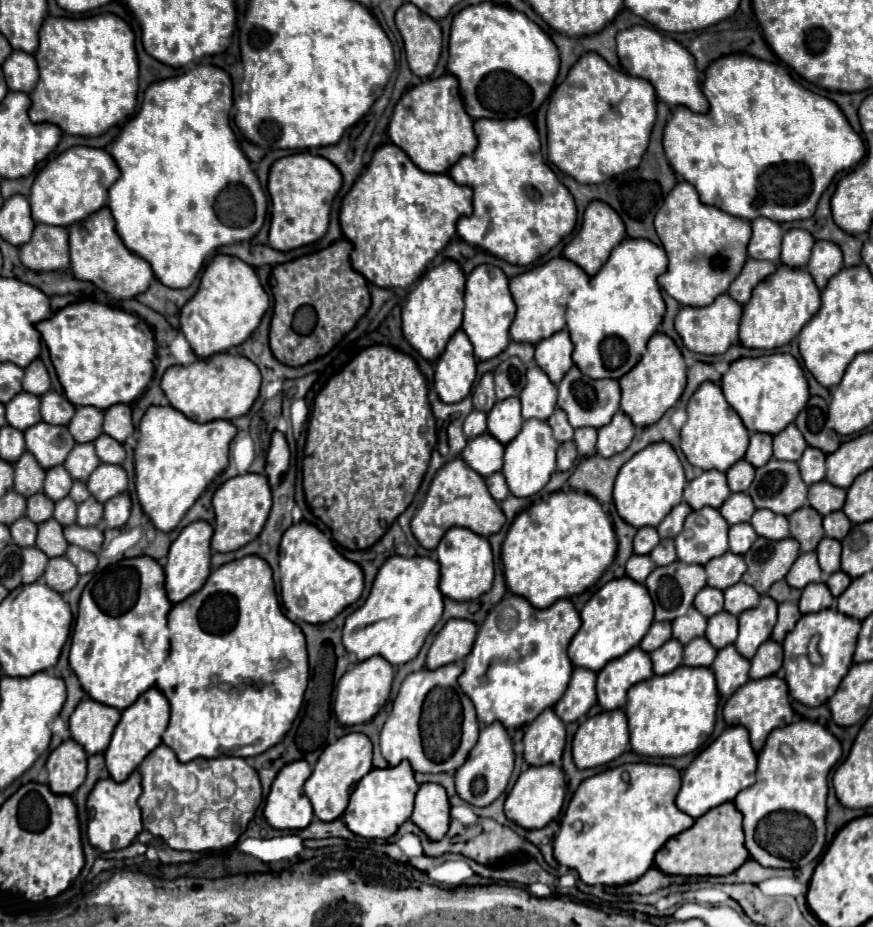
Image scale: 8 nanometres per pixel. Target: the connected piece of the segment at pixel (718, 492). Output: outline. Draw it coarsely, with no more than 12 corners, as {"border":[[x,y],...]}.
{"border":[[718,470],[686,484],[692,510],[720,508],[732,492]]}

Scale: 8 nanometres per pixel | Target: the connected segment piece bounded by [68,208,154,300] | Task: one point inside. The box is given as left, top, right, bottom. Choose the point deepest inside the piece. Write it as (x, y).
(97, 254)

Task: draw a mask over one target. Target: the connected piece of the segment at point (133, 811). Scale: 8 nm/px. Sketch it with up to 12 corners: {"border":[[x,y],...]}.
{"border":[[140,772],[98,780],[88,796],[88,840],[122,850],[142,832]]}

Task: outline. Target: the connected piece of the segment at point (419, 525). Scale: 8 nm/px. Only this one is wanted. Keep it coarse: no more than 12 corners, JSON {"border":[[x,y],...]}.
{"border":[[454,458],[436,472],[412,518],[434,550],[454,526],[486,538],[504,512],[484,478]]}

